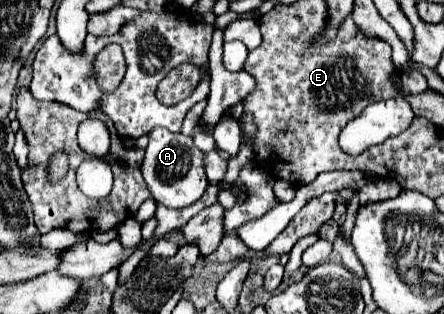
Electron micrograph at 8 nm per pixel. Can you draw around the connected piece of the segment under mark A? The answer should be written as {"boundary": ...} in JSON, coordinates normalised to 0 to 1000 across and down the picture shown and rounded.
{"boundary":[[[349,408],[336,427],[336,459],[327,478],[327,510],[318,529],[322,567],[331,580],[331,599],[340,611],[340,624],[354,637],[354,650],[367,650],[376,662],[417,662],[430,656],[435,643],[444,643],[466,586],[466,561],[462,561],[462,529],[457,529],[457,503],[462,484],[448,478],[435,452],[430,433],[417,427],[385,427],[381,414],[367,408]]]}

